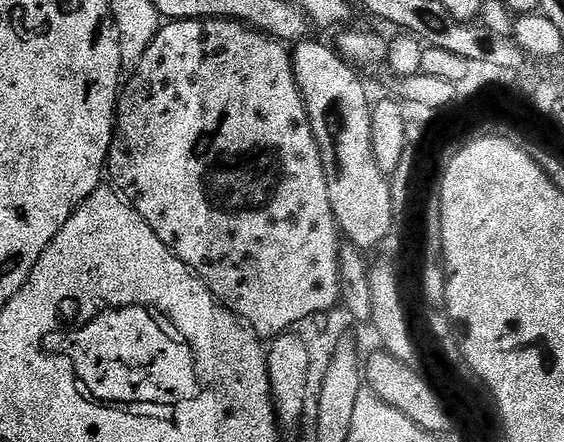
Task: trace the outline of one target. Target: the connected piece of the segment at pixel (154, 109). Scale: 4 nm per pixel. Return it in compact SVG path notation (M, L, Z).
M172 19L161 24L158 35L150 43L146 55L136 64L131 73L132 78L129 81L127 78L116 103L116 130L112 132L112 146L108 152L106 173L109 178L112 176L113 182L111 181L111 184L140 212L142 219L146 219L146 223L150 223L154 235L158 235L158 239L162 239L162 243L166 243L166 247L172 250L178 259L182 259L182 263L188 265L189 269L208 286L208 290L213 293L216 300L225 309L240 318L261 339L273 339L279 337L281 333L295 330L297 328L295 325L299 321L307 322L315 312L335 310L335 305L338 305L340 301L340 247L342 234L340 226L336 224L334 207L330 207L330 187L328 186L328 176L324 170L324 160L320 154L320 148L316 142L308 112L304 106L304 96L301 95L300 89L296 86L296 71L292 66L292 54L289 46L274 37L269 37L267 33L262 33L258 29L253 29L250 25L245 25L242 21L231 19Z

